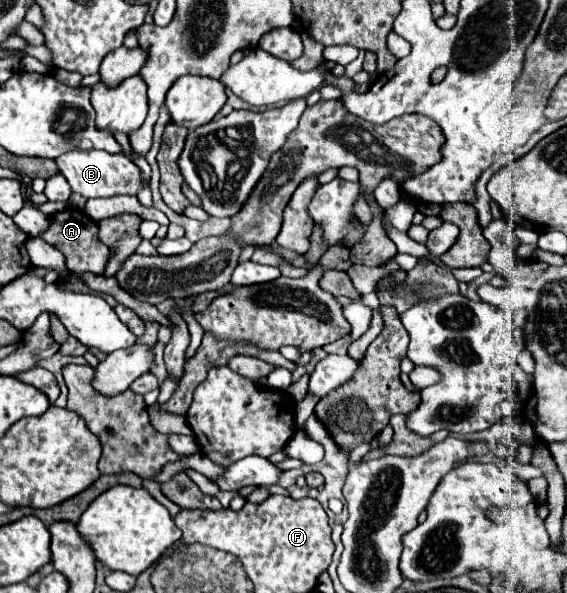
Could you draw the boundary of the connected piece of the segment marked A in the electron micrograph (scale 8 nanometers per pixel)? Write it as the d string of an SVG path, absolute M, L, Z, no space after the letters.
M65 208L61 212L55 212L49 216L49 228L41 234L41 238L49 244L53 244L63 256L65 264L71 272L93 272L93 274L103 274L105 264L109 258L109 248L97 240L97 222L91 220L83 210L79 208Z

